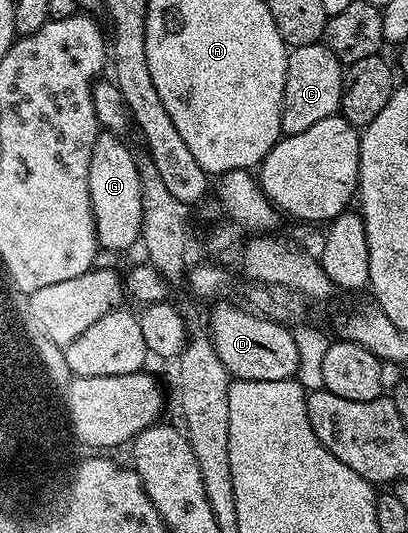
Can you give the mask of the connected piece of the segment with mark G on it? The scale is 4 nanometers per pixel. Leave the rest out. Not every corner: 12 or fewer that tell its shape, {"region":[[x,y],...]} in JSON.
{"region":[[98,131],[89,166],[97,243],[141,238],[139,160]]}

